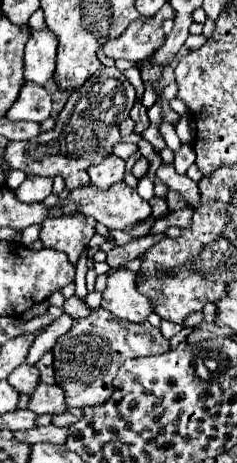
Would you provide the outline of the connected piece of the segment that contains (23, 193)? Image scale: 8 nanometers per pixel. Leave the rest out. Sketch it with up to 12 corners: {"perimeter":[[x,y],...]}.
{"perimeter":[[28,175],[16,189],[22,203],[44,201],[52,179]]}

